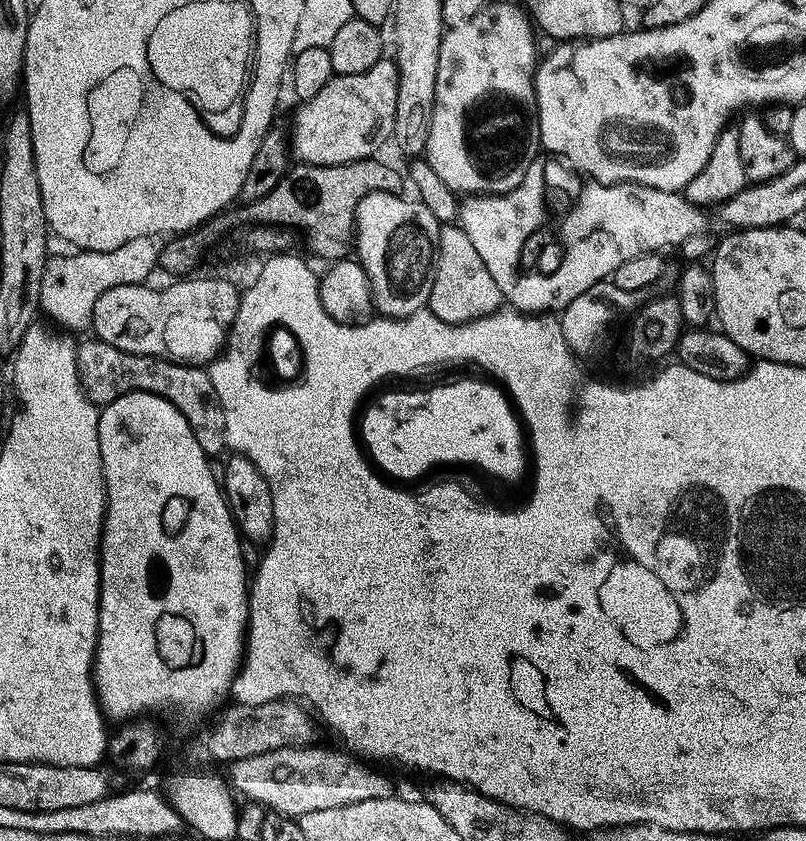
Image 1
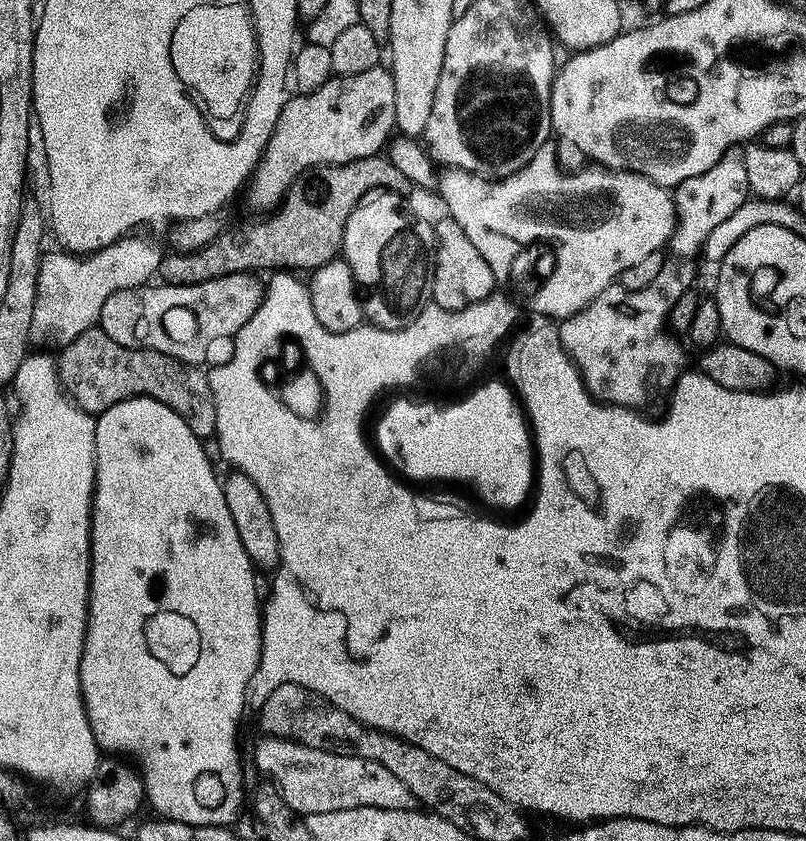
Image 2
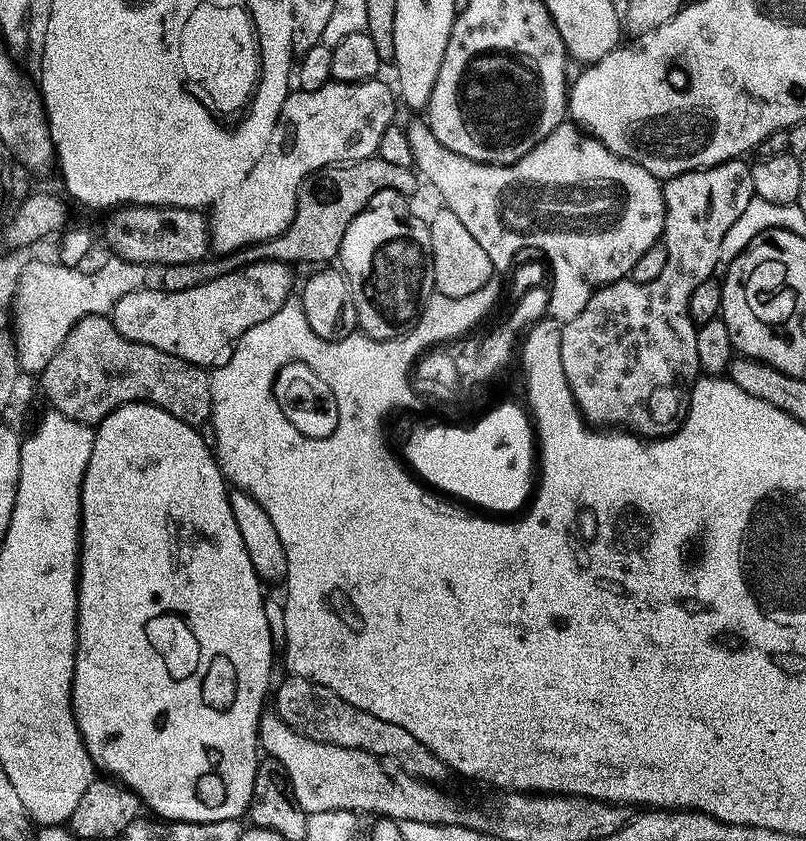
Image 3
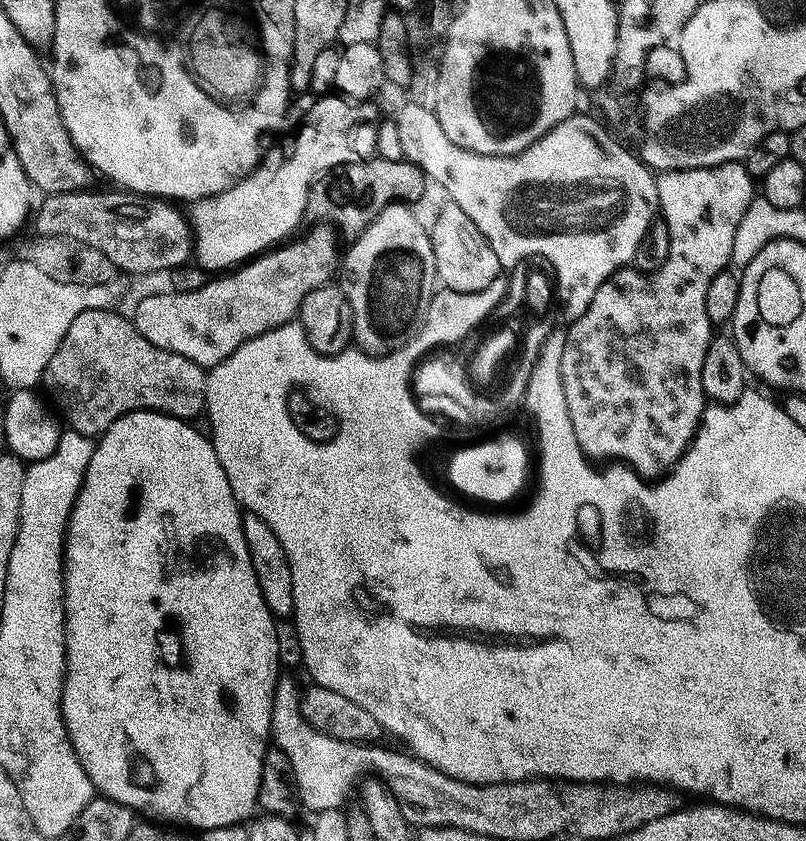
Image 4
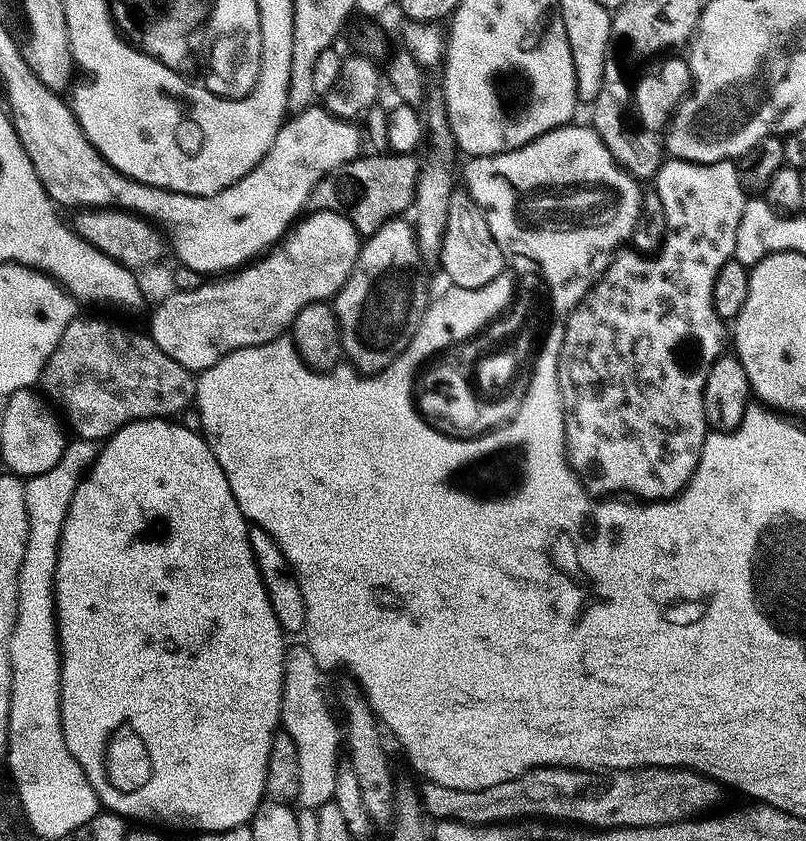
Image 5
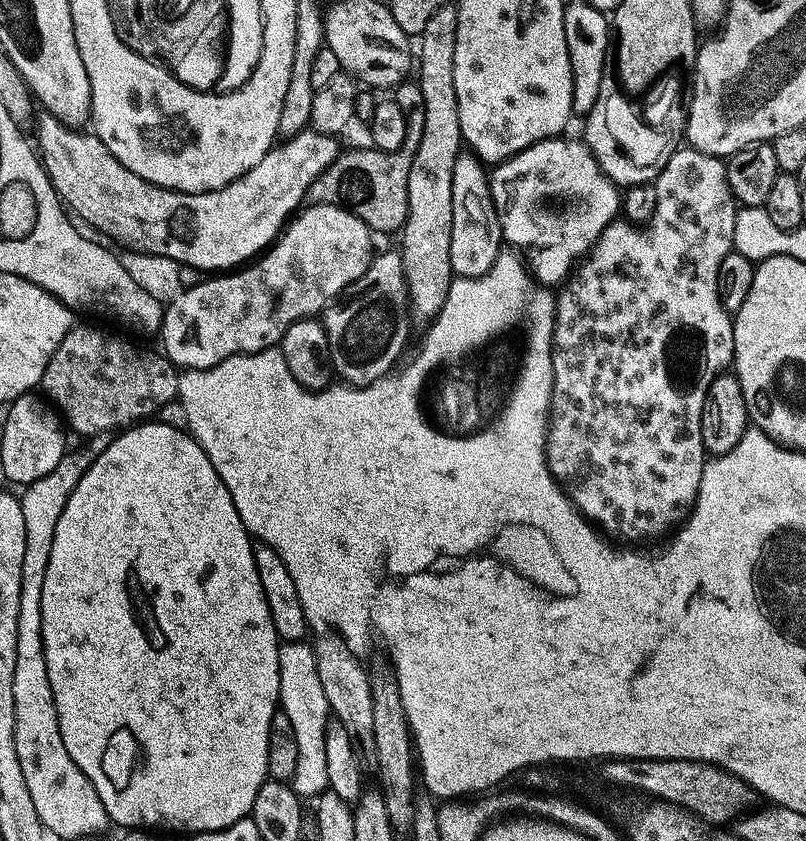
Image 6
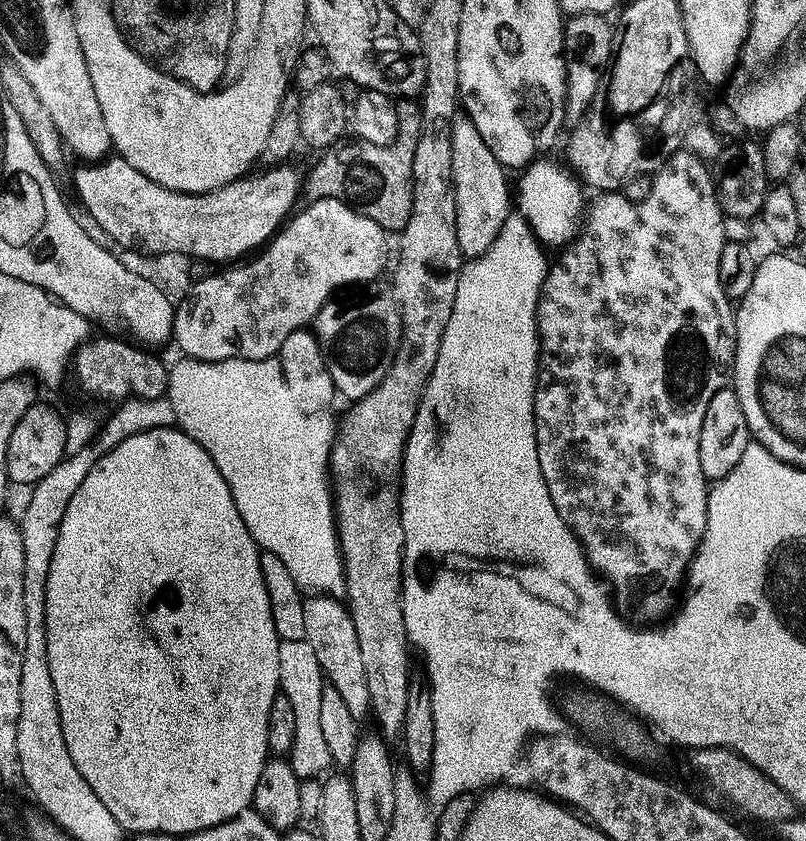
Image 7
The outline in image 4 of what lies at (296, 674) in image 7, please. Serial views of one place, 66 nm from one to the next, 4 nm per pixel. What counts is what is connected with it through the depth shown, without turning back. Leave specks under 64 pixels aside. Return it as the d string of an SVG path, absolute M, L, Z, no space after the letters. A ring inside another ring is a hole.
M288 678L281 679L276 688L272 735L275 747L285 752L293 764L299 803L305 809L308 807L312 814L340 812L349 803L347 800L357 795L358 785L371 773L368 771L388 764L387 754L379 752L379 747L342 742L313 728L304 718L302 688Z

